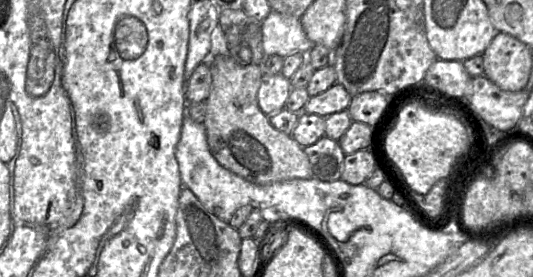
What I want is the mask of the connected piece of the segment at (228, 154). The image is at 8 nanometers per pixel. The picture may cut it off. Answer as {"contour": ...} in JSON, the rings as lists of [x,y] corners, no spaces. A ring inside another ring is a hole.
{"contour":[[[228,53],[212,56],[207,62],[212,83],[210,93],[205,100],[206,116],[203,125],[209,149],[217,162],[225,169],[256,185],[313,178],[312,167],[304,148],[291,135],[274,128],[269,116],[263,113],[258,105],[257,95],[262,81],[260,64],[240,65]]]}

